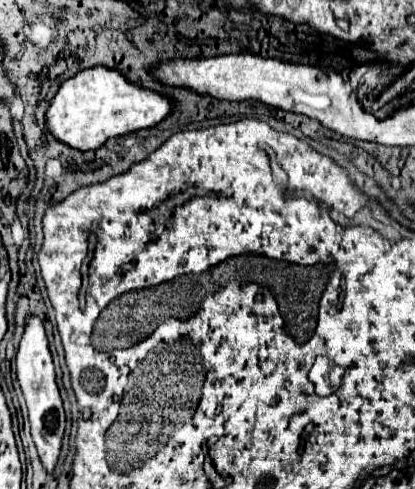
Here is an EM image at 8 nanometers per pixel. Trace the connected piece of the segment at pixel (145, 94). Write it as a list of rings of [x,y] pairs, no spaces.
[[[93,67],[79,71],[59,87],[45,113],[45,125],[57,141],[79,151],[95,151],[109,137],[157,125],[171,113],[171,109],[173,105],[167,97],[129,83],[119,71]]]

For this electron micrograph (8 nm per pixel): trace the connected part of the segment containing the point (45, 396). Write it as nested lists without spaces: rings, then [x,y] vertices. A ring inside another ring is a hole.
[[[27,315],[25,321],[25,333],[21,337],[21,343],[17,347],[17,381],[23,391],[27,409],[29,409],[29,423],[31,423],[31,435],[37,445],[39,457],[49,473],[53,473],[57,465],[57,457],[61,451],[61,439],[65,431],[65,413],[63,413],[63,403],[61,395],[55,383],[55,369],[53,369],[53,359],[49,353],[47,345],[47,335],[43,329],[43,321],[37,315]]]

